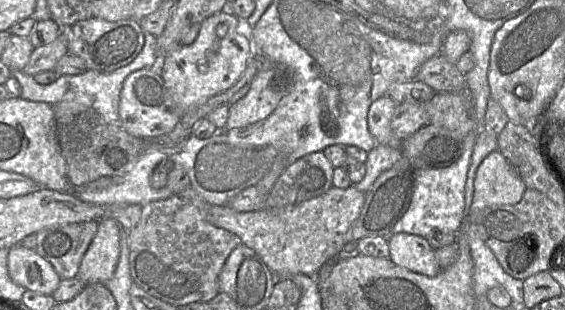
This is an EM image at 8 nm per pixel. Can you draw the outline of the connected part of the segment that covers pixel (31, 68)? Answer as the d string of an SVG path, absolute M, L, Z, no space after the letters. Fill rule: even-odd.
M63 29L53 42L33 49L28 63L21 72L33 76L44 71L55 71L60 58L68 52L68 33Z

